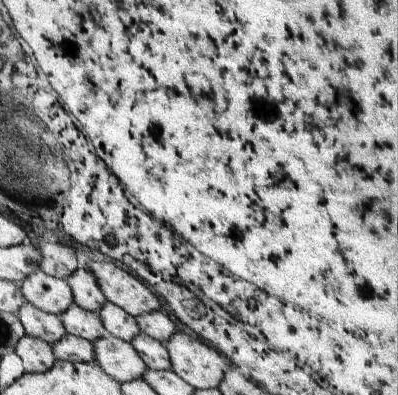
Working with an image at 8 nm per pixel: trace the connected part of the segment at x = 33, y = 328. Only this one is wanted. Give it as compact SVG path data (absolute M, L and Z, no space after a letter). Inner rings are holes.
M29 302L22 304L16 315L23 323L27 335L37 337L46 343L54 345L68 333L60 315L42 311Z

